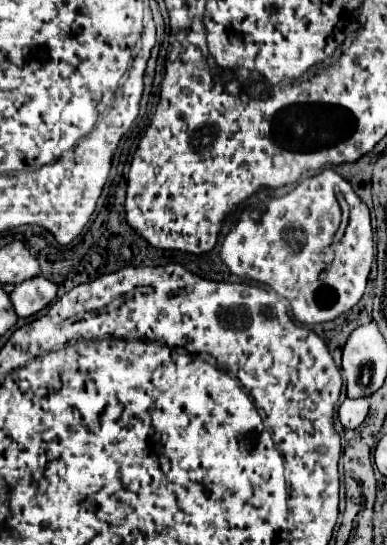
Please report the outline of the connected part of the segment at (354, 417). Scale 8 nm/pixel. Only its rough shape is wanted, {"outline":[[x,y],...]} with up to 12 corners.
{"outline":[[368,397],[346,399],[338,409],[344,429],[358,429],[368,415]]}

